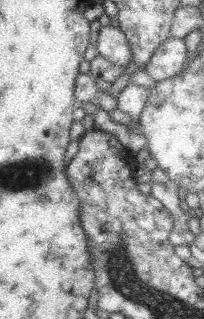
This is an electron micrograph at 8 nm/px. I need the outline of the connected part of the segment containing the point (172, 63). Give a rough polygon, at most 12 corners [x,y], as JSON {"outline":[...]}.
{"outline":[[169,37],[144,71],[156,82],[187,63],[185,39]]}

